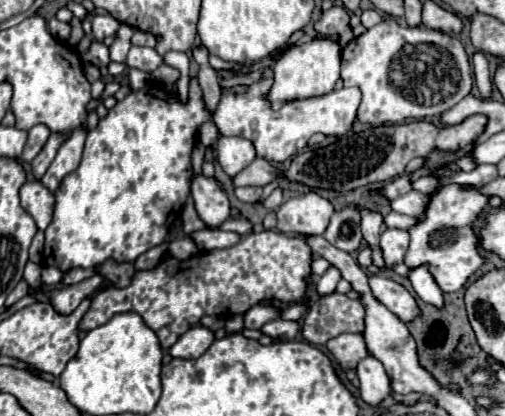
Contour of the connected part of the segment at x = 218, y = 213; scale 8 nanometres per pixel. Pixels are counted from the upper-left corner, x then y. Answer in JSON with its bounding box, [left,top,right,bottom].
[192,175,230,229]

